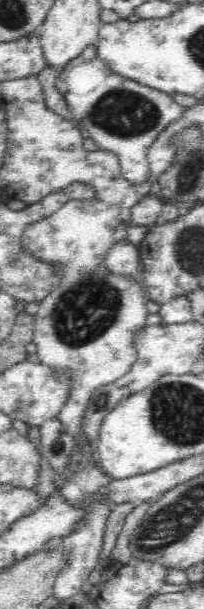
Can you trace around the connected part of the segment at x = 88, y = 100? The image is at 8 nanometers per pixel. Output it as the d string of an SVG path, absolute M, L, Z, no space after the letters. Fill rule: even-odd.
M94 43L80 57L72 59L58 75L56 88L72 110L73 124L92 138L98 148L116 155L122 177L133 184L144 183L149 177L147 153L150 146L170 123L184 117L186 107L174 103L164 92L114 73L98 53L97 43Z

